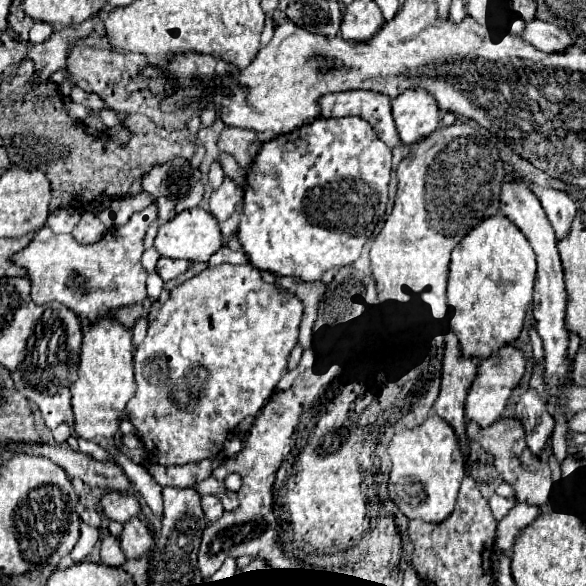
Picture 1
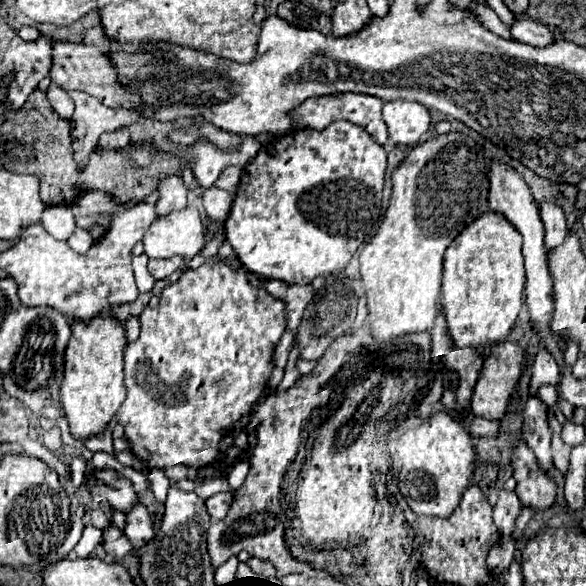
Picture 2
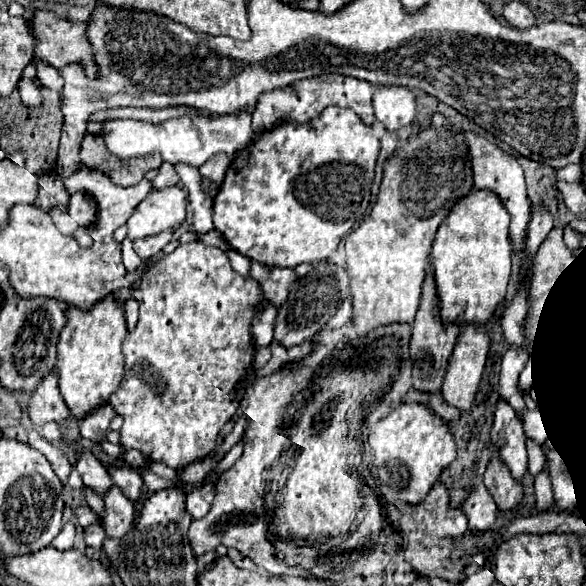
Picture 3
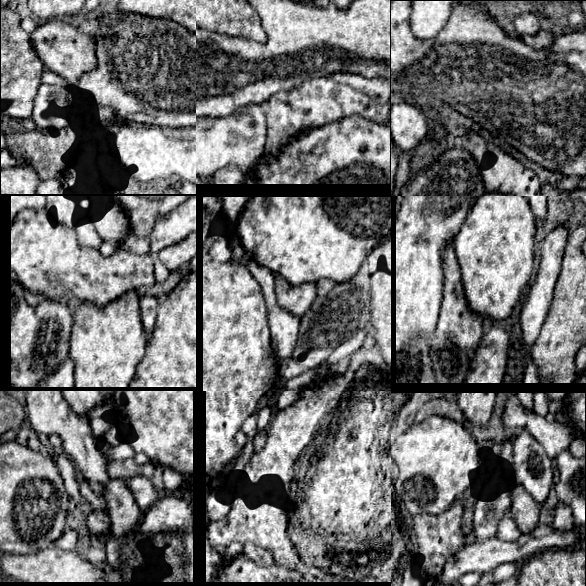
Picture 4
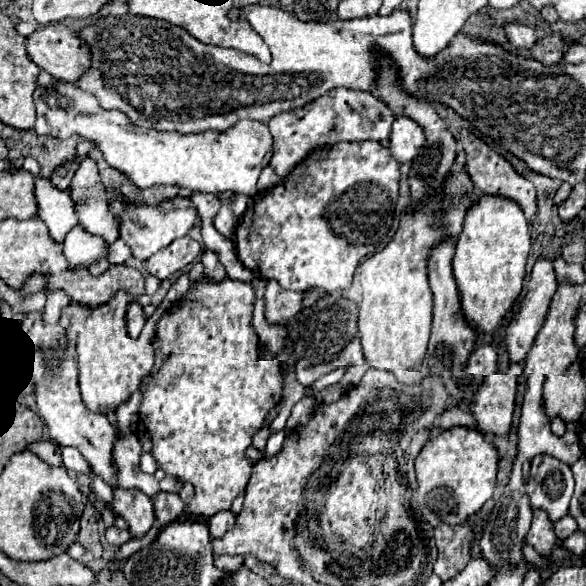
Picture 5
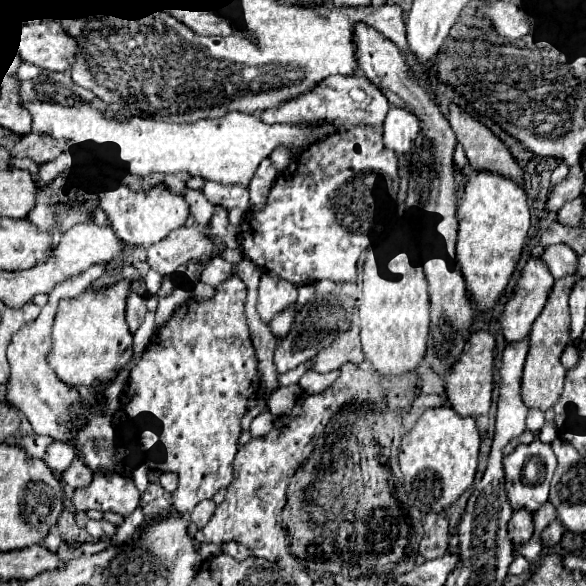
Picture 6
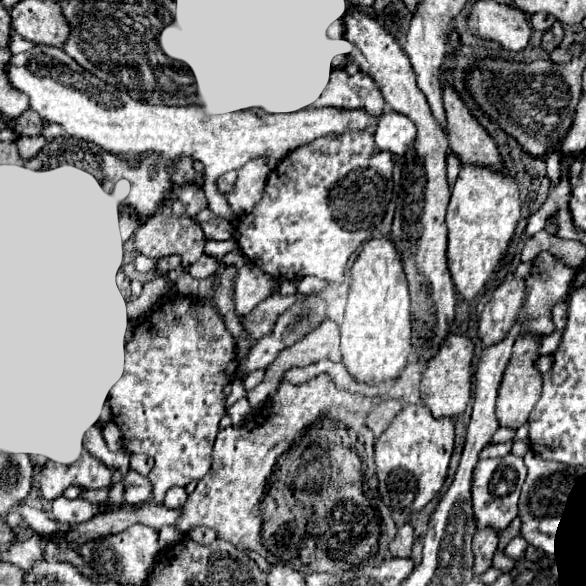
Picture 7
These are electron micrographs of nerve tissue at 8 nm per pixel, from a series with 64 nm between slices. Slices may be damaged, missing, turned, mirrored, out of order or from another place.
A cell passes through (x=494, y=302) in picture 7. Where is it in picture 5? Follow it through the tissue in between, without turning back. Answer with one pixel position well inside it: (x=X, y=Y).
(x=520, y=339)

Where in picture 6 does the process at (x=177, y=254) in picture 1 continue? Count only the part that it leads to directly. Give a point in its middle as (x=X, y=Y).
(x=142, y=220)

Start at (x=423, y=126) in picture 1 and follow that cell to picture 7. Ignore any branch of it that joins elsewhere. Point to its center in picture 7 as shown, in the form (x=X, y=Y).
(x=395, y=132)

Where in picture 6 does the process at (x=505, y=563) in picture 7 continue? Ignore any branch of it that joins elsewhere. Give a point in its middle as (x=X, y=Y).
(x=532, y=550)

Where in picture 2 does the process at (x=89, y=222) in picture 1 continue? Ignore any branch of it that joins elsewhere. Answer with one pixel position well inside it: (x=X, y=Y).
(x=82, y=239)

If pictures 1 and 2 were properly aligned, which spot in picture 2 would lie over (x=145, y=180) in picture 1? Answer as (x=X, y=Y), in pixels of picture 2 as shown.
(x=138, y=182)

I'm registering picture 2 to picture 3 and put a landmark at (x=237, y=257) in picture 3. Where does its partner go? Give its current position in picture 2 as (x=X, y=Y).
(x=249, y=275)

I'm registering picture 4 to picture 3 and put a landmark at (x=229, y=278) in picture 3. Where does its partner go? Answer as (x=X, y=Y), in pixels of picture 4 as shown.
(x=255, y=295)

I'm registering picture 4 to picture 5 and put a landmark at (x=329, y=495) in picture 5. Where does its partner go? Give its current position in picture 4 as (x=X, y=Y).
(x=322, y=478)

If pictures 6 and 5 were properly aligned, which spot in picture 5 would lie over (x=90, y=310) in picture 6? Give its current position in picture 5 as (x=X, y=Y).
(x=89, y=315)

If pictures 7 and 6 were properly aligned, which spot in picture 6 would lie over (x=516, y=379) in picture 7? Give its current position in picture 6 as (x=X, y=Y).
(x=536, y=370)

